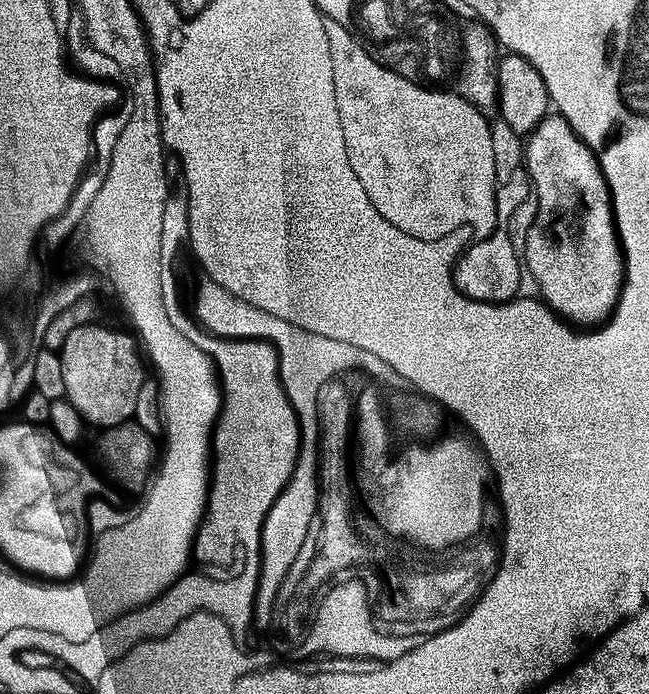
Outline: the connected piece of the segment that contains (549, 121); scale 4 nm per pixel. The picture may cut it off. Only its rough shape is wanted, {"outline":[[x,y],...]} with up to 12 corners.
{"outline":[[559,114],[527,137],[528,260],[547,307],[611,316],[624,284],[600,163]]}

